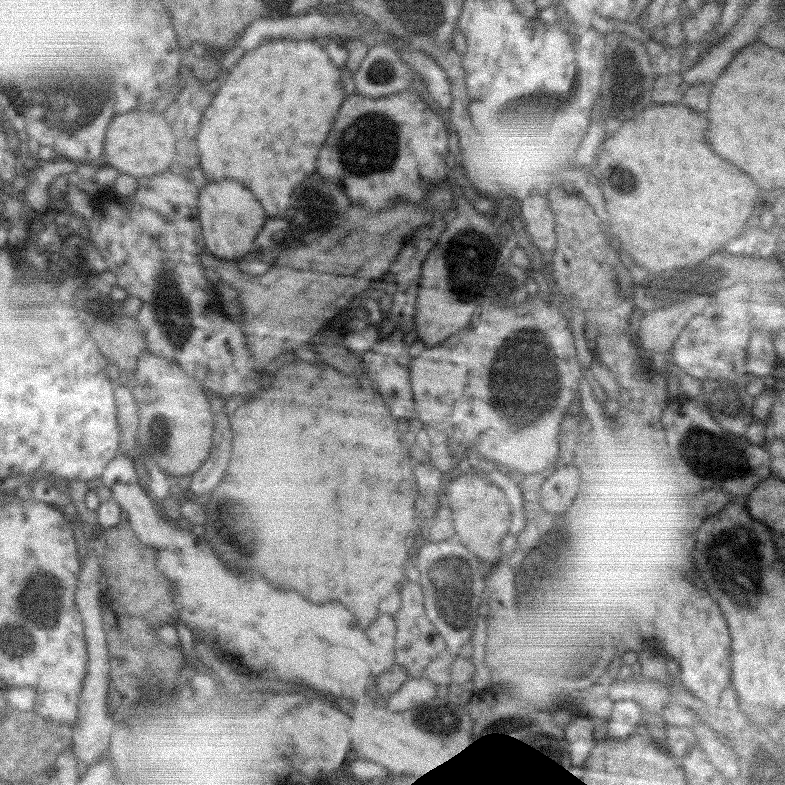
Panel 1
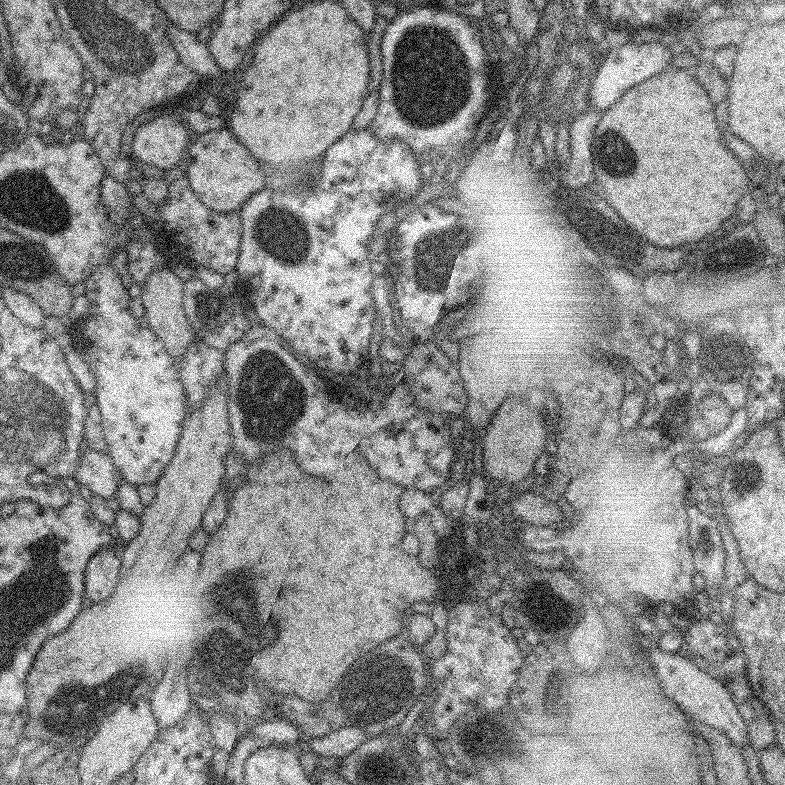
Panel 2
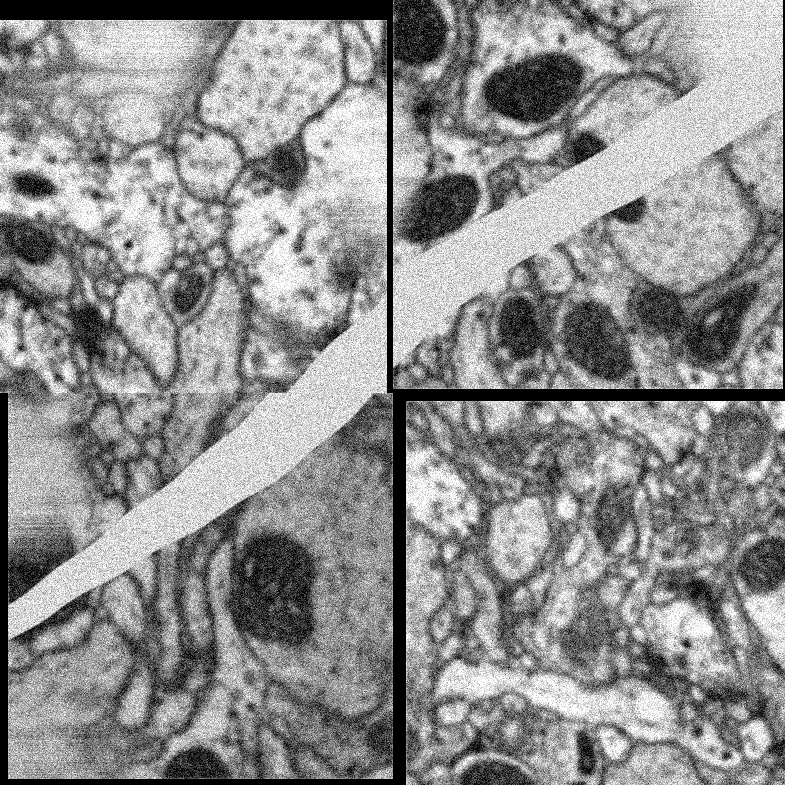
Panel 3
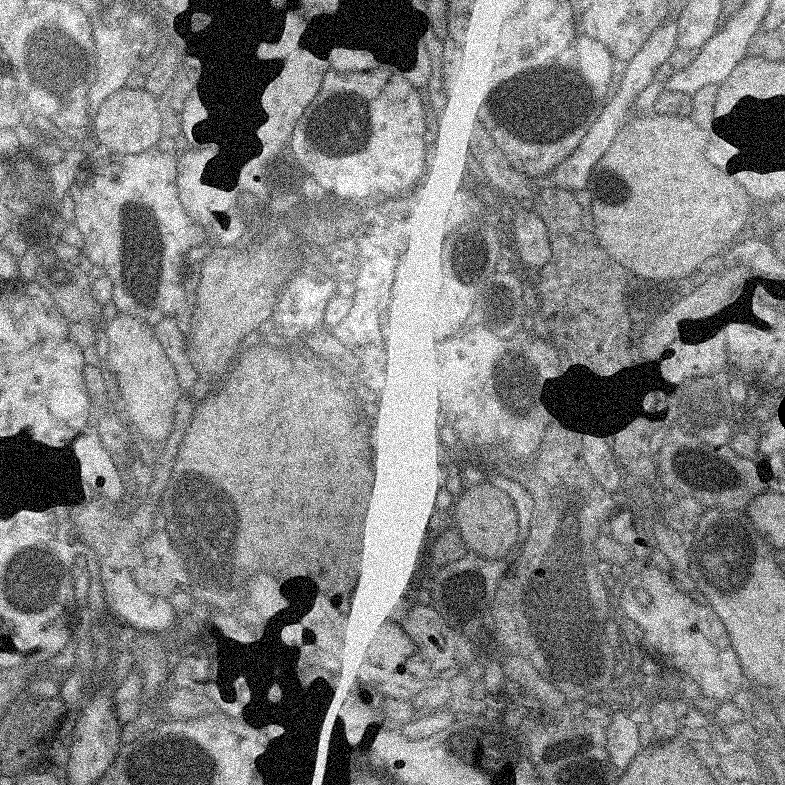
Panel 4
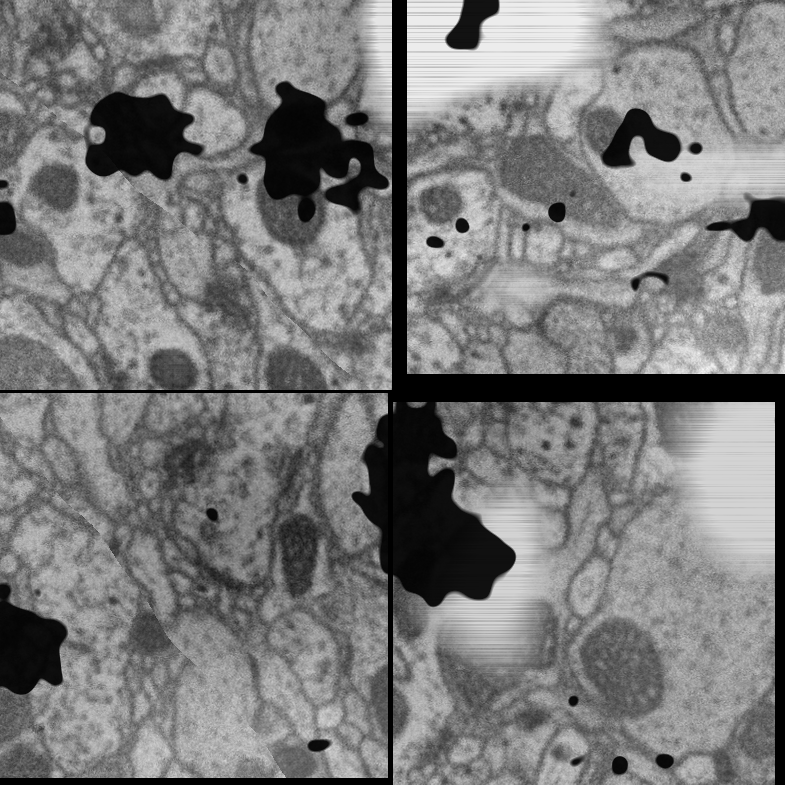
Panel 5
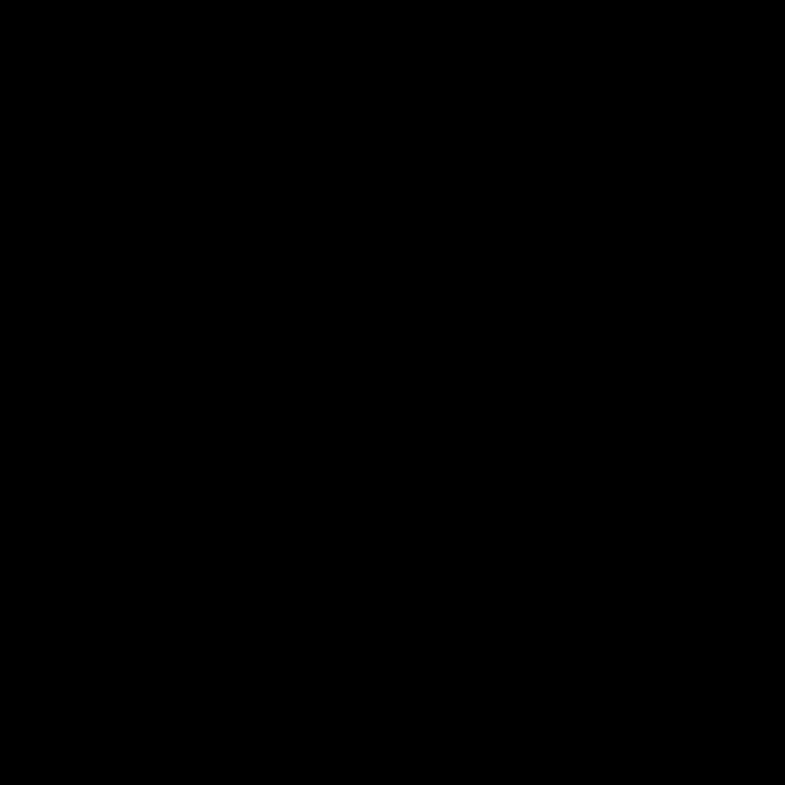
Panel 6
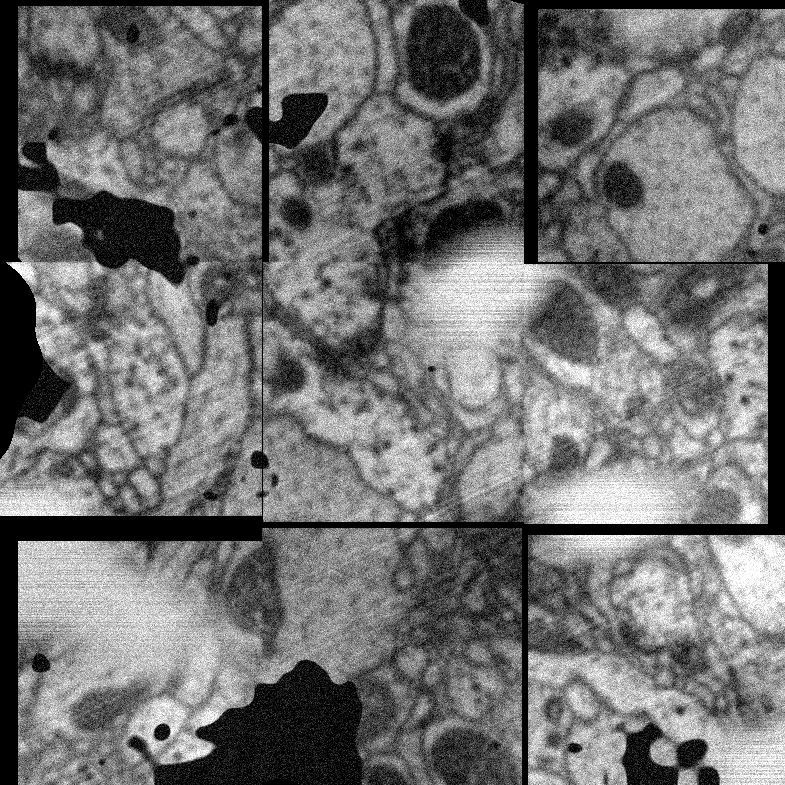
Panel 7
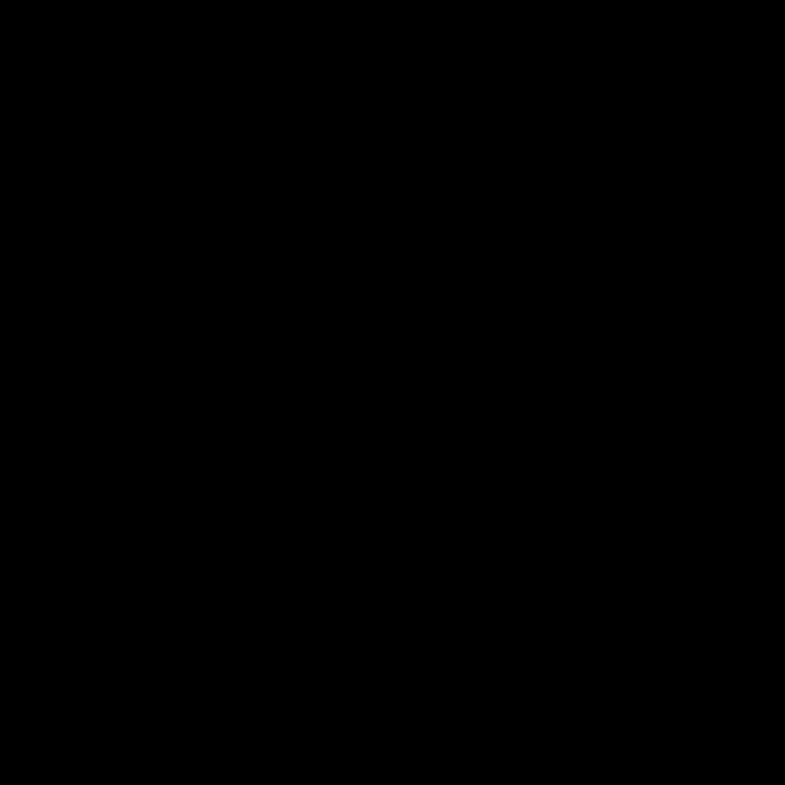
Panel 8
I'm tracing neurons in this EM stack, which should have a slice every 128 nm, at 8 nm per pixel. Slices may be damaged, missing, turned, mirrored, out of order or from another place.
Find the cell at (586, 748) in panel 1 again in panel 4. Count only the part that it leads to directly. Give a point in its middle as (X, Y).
(623, 743)

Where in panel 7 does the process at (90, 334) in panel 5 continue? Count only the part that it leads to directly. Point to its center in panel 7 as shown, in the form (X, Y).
(28, 273)

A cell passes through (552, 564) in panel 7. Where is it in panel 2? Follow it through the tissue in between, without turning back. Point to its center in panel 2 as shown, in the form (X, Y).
(534, 509)

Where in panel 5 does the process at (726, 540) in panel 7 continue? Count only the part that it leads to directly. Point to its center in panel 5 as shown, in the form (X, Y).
(353, 474)

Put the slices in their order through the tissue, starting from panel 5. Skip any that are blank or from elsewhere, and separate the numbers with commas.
5, 2, 7, 3, 4, 1

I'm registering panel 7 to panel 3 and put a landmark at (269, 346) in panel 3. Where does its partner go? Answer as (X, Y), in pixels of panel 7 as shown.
(297, 355)

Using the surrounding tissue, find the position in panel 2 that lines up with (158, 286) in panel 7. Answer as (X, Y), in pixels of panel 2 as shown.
(149, 314)

